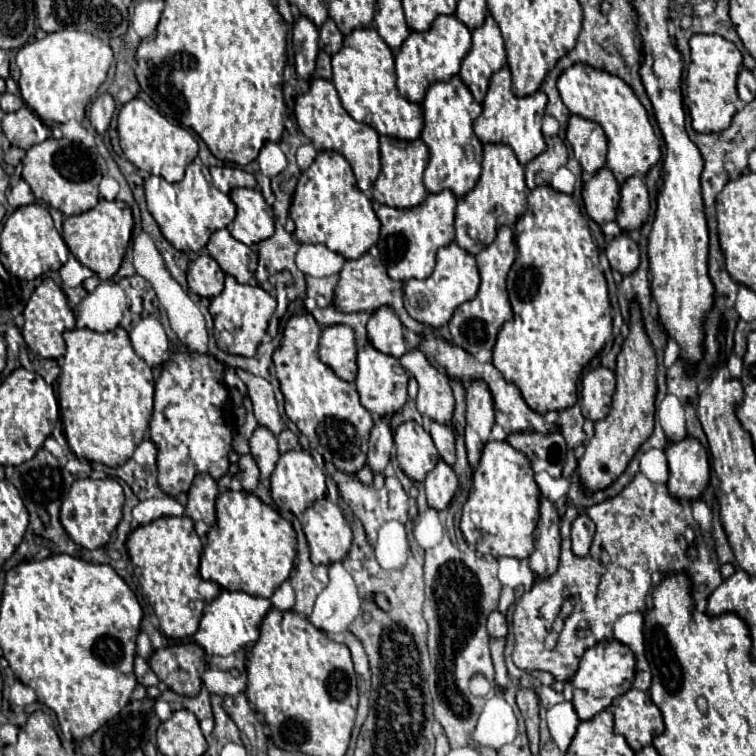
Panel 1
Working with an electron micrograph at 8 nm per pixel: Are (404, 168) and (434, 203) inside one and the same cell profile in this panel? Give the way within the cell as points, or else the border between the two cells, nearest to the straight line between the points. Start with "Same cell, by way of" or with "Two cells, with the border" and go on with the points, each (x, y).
Two cells, with the border (382, 205), (392, 205), (393, 208), (410, 208), (412, 205), (418, 205), (420, 201), (425, 200), (426, 195), (428, 193)

